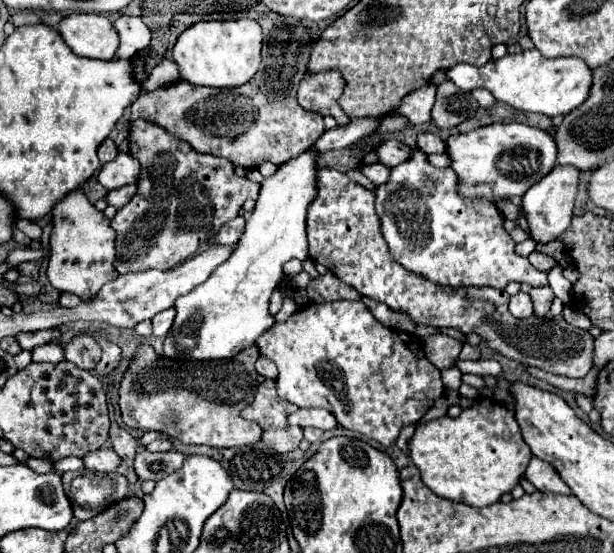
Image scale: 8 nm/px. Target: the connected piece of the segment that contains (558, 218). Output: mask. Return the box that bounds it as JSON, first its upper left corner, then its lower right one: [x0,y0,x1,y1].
[522,165,580,243]

